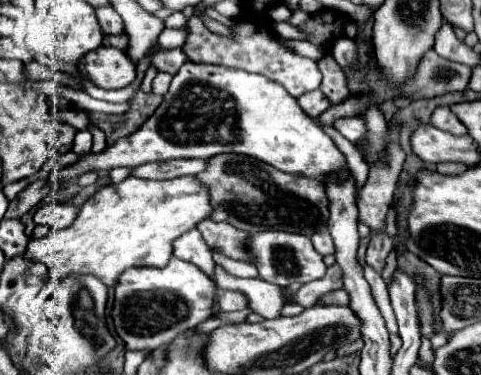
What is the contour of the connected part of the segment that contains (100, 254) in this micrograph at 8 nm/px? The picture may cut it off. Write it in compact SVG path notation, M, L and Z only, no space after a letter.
M127 177L119 185L105 185L97 193L93 193L81 207L75 221L61 231L51 231L41 239L31 239L25 249L25 259L39 261L47 265L47 283L55 287L65 277L71 275L95 275L107 287L117 285L121 273L129 267L165 267L173 255L173 239L189 231L189 227L197 227L203 219L207 219L211 211L207 187L195 183L195 177L181 177L171 181L145 181Z

